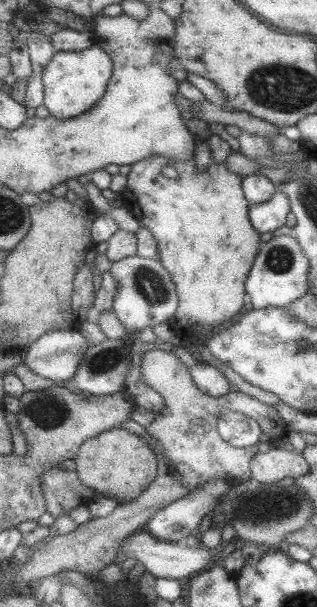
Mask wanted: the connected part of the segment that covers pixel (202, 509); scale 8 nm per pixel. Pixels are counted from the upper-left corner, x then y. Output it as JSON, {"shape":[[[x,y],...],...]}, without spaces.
{"shape":[[[212,478],[203,486],[195,487],[184,496],[167,504],[158,512],[154,513],[150,520],[146,523],[149,534],[156,539],[164,541],[185,541],[189,535],[193,535],[198,531],[198,526],[204,516],[207,514],[215,514],[216,501],[230,489],[230,484],[233,480],[226,478]]]}

